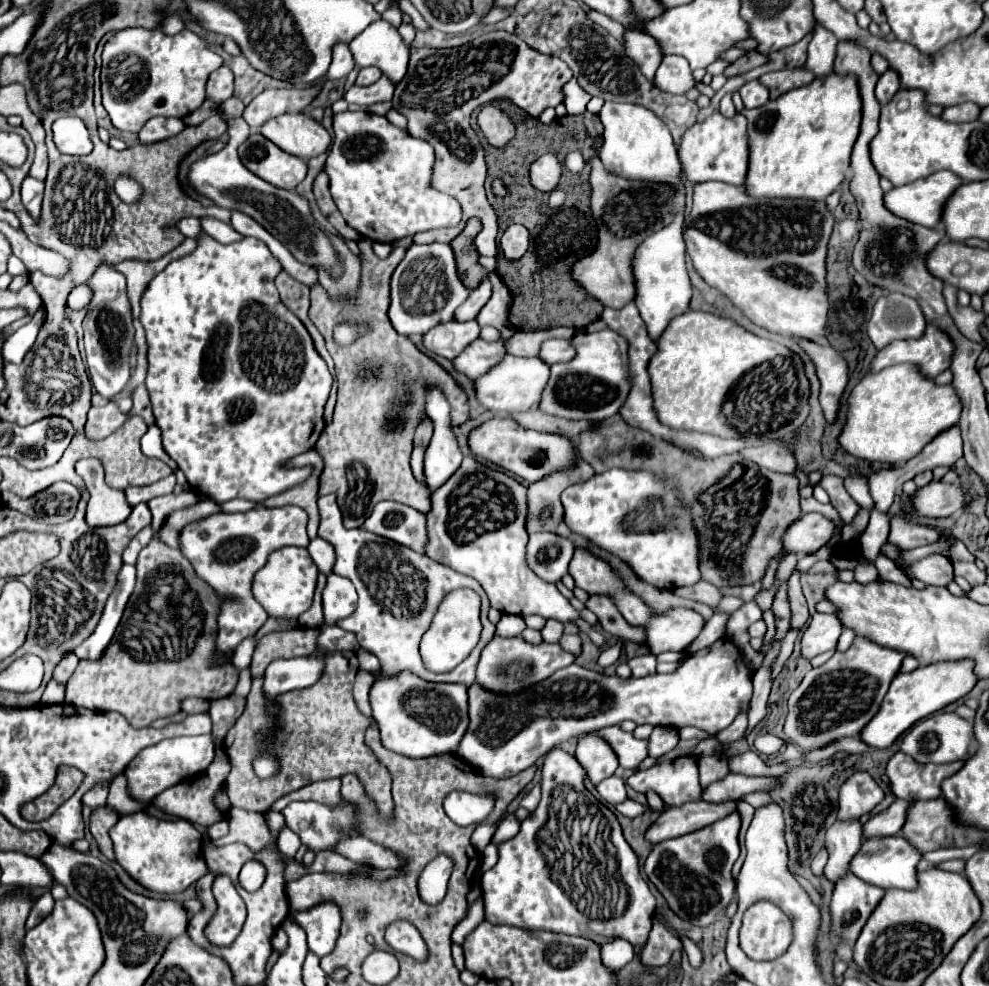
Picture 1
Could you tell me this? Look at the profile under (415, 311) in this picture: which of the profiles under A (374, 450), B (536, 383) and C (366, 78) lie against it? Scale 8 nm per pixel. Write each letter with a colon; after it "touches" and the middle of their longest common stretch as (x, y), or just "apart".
A: touches (390, 299)
B: apart
C: apart

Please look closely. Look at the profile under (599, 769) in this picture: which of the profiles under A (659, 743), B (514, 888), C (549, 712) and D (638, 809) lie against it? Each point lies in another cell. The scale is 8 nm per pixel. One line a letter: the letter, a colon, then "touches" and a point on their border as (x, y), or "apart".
A: apart
B: touches (581, 765)
C: touches (587, 734)
D: apart

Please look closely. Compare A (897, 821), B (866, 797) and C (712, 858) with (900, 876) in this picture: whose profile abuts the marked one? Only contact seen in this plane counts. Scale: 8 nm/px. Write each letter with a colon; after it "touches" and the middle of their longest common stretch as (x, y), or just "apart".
A: touches (881, 836)
B: apart
C: apart

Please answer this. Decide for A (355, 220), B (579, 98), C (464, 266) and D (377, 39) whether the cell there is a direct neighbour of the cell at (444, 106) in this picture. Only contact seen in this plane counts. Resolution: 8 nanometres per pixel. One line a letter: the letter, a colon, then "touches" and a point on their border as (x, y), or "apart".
A: touches (431, 172)
B: touches (563, 89)
C: touches (477, 234)
D: touches (406, 68)

